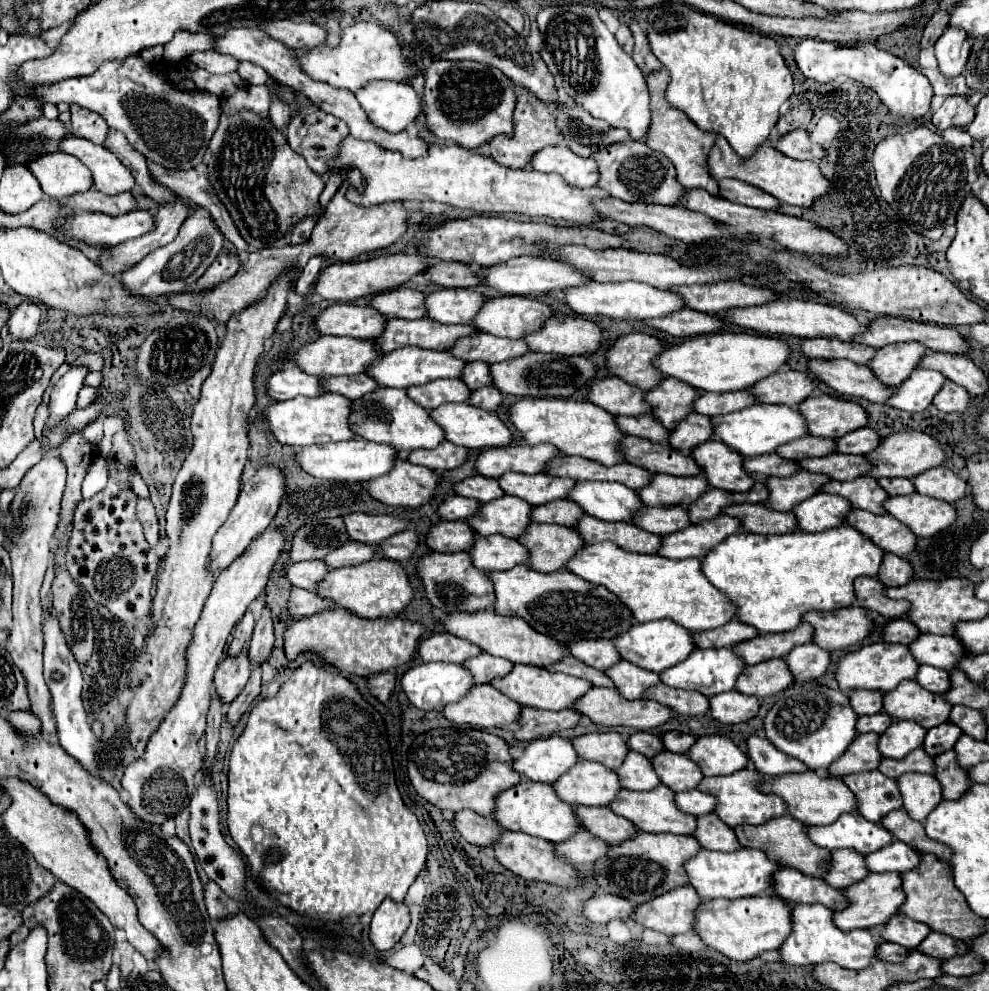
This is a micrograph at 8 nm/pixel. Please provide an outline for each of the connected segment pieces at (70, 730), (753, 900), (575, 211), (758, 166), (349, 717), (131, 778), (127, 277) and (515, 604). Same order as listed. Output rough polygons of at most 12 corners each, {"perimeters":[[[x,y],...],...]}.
{"perimeters":[[[44,614],[44,680],[60,746],[96,774],[82,674]],[[780,896],[706,900],[696,932],[746,962],[790,936]],[[346,136],[330,174],[382,202],[590,224],[600,188],[502,168],[458,144],[404,158]],[[716,136],[714,180],[748,182],[784,204],[810,208],[828,192],[812,160],[762,144],[750,160]],[[306,660],[260,700],[228,830],[322,920],[402,902],[424,830],[382,714]],[[272,524],[214,582],[182,696],[122,776],[162,826],[196,790],[216,664],[282,554]],[[198,208],[178,236],[120,274],[132,296],[194,286],[224,236]],[[490,572],[496,612],[556,640],[616,640],[638,620],[574,572]]]}

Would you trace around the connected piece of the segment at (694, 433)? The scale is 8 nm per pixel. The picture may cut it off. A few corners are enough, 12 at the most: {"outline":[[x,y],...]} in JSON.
{"outline":[[690,414],[672,432],[668,444],[690,454],[708,442],[710,416]]}

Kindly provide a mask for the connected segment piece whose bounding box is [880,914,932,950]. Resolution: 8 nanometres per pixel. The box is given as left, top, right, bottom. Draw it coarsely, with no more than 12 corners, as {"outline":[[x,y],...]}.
{"outline":[[898,914],[886,922],[882,940],[914,950],[932,930]]}

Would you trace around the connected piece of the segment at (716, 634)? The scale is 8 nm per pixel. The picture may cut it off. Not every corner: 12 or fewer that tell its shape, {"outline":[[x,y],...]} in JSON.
{"outline":[[730,620],[722,628],[694,632],[698,648],[724,648],[758,632]]}

